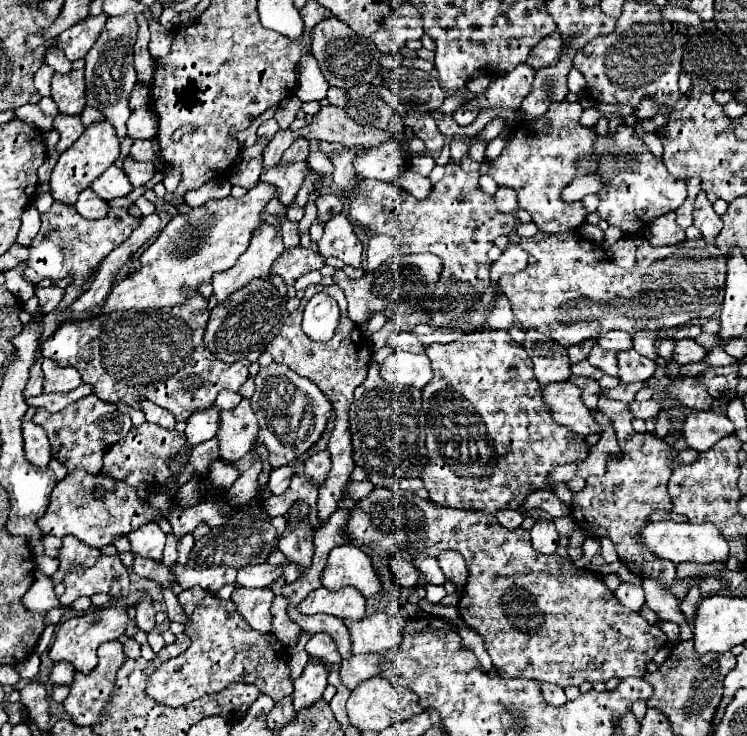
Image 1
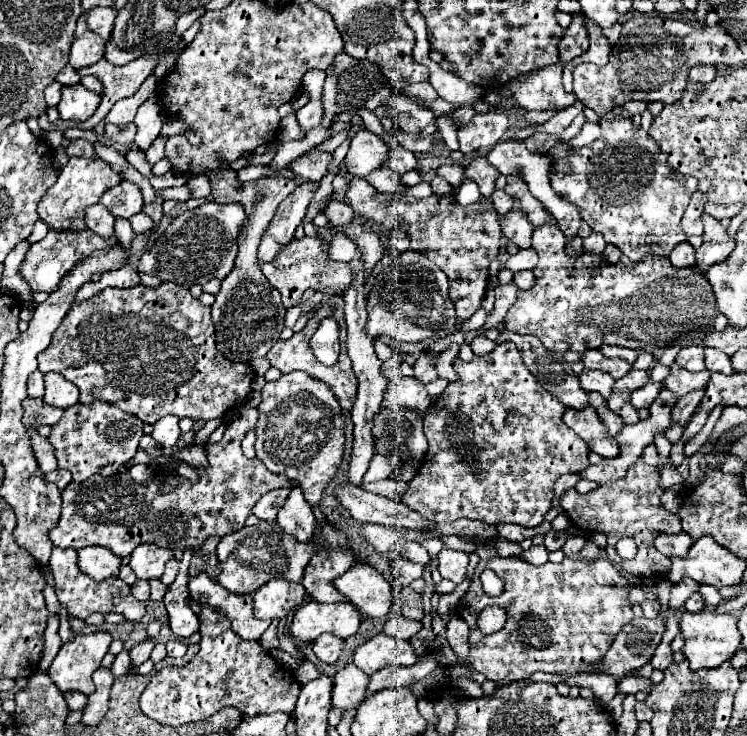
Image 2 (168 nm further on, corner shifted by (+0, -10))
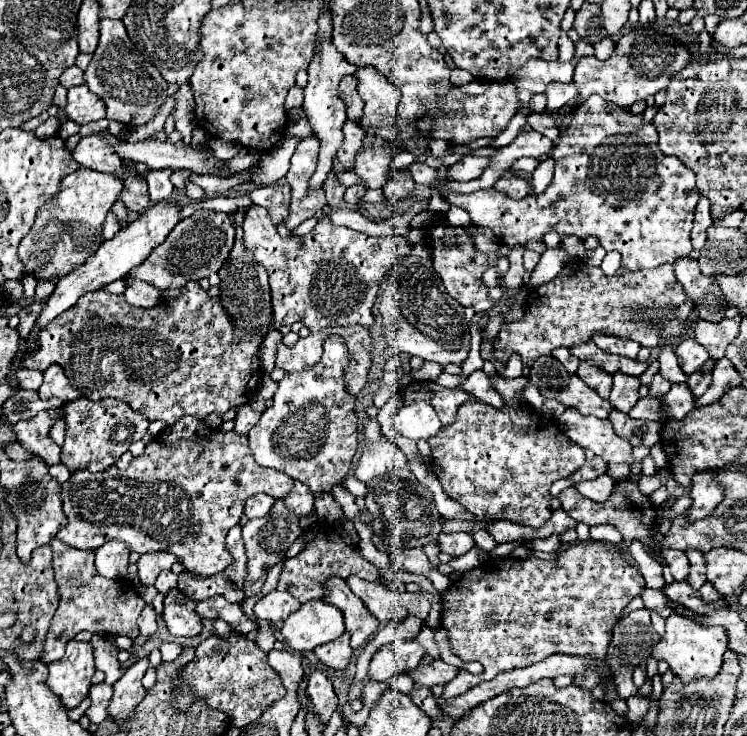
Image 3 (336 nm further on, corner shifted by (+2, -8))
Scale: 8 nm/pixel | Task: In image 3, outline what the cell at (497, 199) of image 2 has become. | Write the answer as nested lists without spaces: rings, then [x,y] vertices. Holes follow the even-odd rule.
[[[510,170],[504,174],[504,178],[500,178],[494,184],[494,188],[506,192],[512,198],[522,198],[522,196],[528,196],[530,194],[530,182],[526,178],[522,178],[522,176],[510,172]]]

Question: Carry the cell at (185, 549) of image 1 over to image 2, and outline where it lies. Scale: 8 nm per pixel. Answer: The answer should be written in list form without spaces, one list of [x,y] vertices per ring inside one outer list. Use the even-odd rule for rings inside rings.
[[[204,572],[196,574],[188,582],[188,590],[192,596],[204,594],[206,604],[226,612],[232,622],[234,632],[244,640],[260,640],[264,630],[270,626],[270,620],[258,620],[252,612],[252,596],[226,592],[220,584],[212,582]]]

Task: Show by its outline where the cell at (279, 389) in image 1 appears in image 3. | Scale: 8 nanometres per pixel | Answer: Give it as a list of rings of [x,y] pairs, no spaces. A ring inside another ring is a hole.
[[[334,335],[326,339],[323,350],[318,364],[290,372],[278,382],[274,404],[264,410],[258,426],[248,434],[254,460],[260,466],[280,470],[308,484],[314,494],[318,490],[328,492],[342,482],[358,448],[356,396],[344,386],[344,372],[350,364],[348,348],[342,337]],[[298,404],[312,410],[298,410]]]

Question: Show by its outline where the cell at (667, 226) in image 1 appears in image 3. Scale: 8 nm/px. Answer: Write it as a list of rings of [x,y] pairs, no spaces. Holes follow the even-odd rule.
[[[690,258],[676,262],[674,270],[676,270],[678,282],[686,290],[686,296],[694,302],[694,310],[698,318],[706,322],[722,322],[730,302],[724,298],[714,278],[704,276],[698,268],[698,262]]]

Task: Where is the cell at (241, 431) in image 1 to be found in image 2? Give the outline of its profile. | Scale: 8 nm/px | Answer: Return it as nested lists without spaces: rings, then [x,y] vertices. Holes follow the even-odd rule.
[[[244,404],[240,408],[240,416],[234,418],[226,426],[222,440],[218,444],[206,448],[208,468],[198,470],[200,480],[196,484],[190,484],[188,490],[186,490],[186,478],[180,478],[180,486],[174,492],[162,494],[158,488],[158,476],[154,476],[150,486],[140,486],[130,478],[130,474],[126,470],[120,470],[120,474],[116,472],[114,476],[90,476],[84,482],[70,482],[62,490],[62,516],[60,516],[60,522],[56,524],[56,528],[52,528],[48,534],[50,542],[58,548],[74,548],[74,550],[96,544],[96,546],[108,548],[118,558],[124,558],[124,556],[130,556],[130,552],[138,544],[158,544],[164,548],[180,548],[180,550],[188,546],[188,548],[192,548],[192,552],[196,552],[208,536],[222,538],[226,534],[240,530],[246,524],[246,518],[250,516],[254,504],[260,500],[260,496],[264,492],[270,492],[270,490],[282,488],[282,486],[290,486],[288,480],[276,480],[278,476],[268,472],[260,460],[256,460],[256,458],[248,460],[242,454],[240,442],[244,440],[246,432],[256,426],[256,420],[258,420],[258,410],[250,404]]]

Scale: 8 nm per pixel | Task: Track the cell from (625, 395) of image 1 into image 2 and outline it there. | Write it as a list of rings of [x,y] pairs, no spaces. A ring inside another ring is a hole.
[[[648,382],[646,386],[638,388],[632,396],[630,396],[630,402],[634,408],[648,408],[654,400],[654,396],[658,396],[662,384],[656,384],[656,382]]]

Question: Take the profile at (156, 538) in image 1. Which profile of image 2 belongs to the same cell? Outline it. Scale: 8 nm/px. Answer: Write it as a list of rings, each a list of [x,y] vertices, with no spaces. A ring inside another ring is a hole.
[[[140,544],[138,548],[134,548],[130,556],[130,568],[134,570],[136,578],[144,580],[160,578],[164,572],[164,564],[170,558],[172,558],[170,548],[160,548],[156,544]]]

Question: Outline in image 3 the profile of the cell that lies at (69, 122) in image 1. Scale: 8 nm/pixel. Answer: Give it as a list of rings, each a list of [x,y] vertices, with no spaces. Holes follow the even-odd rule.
[[[84,136],[78,142],[78,146],[72,150],[72,156],[84,168],[108,172],[108,174],[114,174],[114,176],[122,174],[120,156],[114,152],[114,148],[110,146],[110,142],[106,138]]]

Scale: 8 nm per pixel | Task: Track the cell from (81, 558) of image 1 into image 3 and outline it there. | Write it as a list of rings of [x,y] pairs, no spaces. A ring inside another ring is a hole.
[[[112,540],[112,542],[106,542],[104,546],[96,548],[94,552],[96,552],[96,570],[100,576],[118,580],[126,574],[130,548],[124,542]]]

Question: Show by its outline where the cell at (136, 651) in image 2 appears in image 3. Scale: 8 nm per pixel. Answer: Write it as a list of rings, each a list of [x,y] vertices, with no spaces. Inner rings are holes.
[[[140,658],[114,684],[114,696],[108,706],[108,718],[112,718],[112,720],[130,720],[132,718],[136,706],[146,696],[146,688],[142,686],[142,678],[144,678],[146,670],[148,670],[148,658]]]

